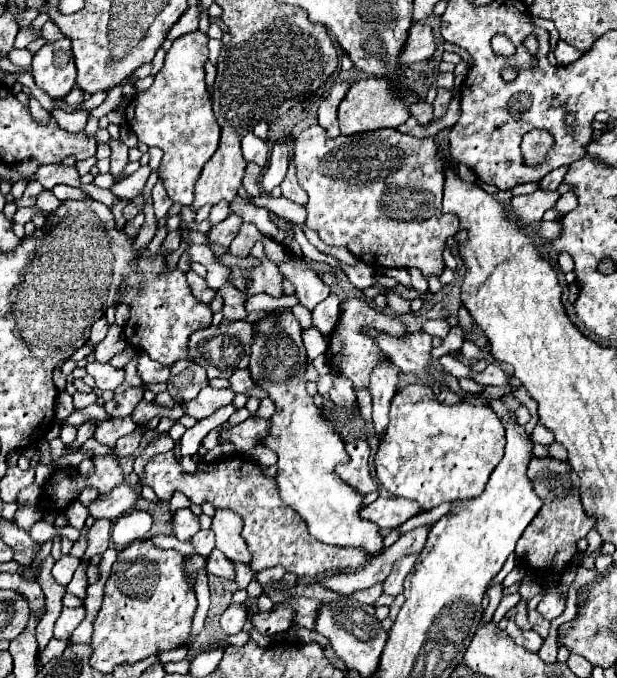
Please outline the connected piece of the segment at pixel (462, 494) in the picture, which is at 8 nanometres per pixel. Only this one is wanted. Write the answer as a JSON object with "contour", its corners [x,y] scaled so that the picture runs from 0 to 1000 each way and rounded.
{"contour":[[[674,563],[642,578],[635,590],[632,625],[606,676],[609,705],[635,732],[665,735],[681,743],[681,755],[697,755],[703,746],[720,740],[775,735],[784,726],[791,702],[797,699],[797,693],[817,670],[817,655],[820,649],[814,619],[794,599],[720,599],[716,593],[710,593],[694,566]]]}

